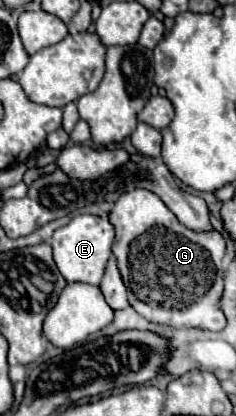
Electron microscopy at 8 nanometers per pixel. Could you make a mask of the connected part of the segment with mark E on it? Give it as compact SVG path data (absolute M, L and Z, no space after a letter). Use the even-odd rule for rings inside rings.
M80 214L72 218L66 226L58 228L52 234L52 248L54 248L54 262L66 282L86 282L86 284L100 284L104 276L104 268L108 258L112 256L112 240L114 228L108 220L92 214Z

